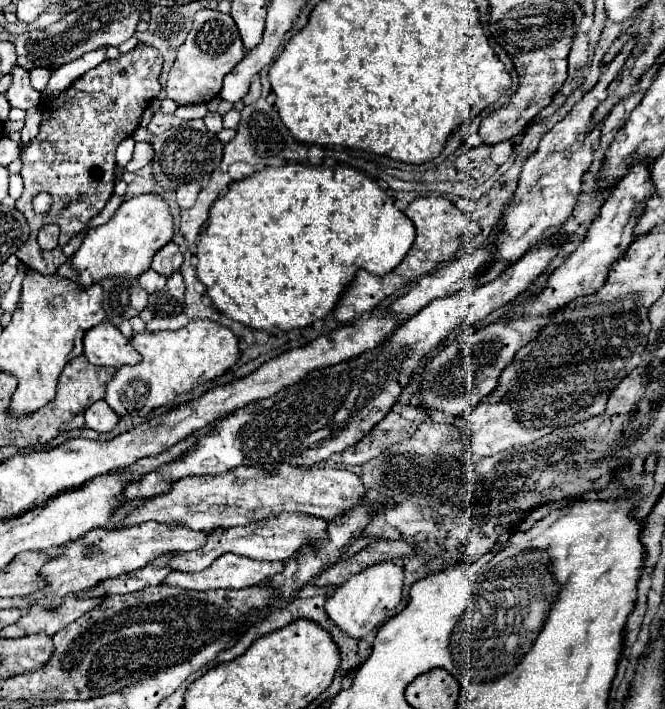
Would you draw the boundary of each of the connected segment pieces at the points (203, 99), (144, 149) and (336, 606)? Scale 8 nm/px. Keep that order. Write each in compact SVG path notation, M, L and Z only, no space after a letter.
M199 10L193 18L191 32L177 48L177 58L169 70L165 84L167 98L175 100L179 106L211 102L223 86L223 76L231 72L231 68L235 68L235 64L239 64L243 56L245 46L231 14L223 14L219 10Z
M137 142L137 144L135 144L133 160L125 166L125 170L137 172L137 170L143 168L151 158L153 158L153 148L151 148L151 144L147 144L147 142Z
M381 562L351 576L347 584L337 586L333 594L327 598L325 610L343 632L347 632L353 638L361 638L367 636L377 624L387 620L389 612L399 604L401 592L403 592L403 566L395 562Z

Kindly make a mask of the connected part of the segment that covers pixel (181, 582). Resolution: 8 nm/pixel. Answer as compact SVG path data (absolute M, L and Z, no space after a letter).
M223 554L201 572L175 570L163 580L163 584L183 590L239 590L267 580L281 572L281 568L283 566L279 566L279 562L255 562L251 558Z

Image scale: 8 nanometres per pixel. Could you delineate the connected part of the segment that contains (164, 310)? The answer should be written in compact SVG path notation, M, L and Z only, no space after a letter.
M175 272L167 278L167 284L163 290L149 294L147 308L155 316L163 318L163 316L179 314L183 310L183 302L185 302L185 282L183 282L183 276Z

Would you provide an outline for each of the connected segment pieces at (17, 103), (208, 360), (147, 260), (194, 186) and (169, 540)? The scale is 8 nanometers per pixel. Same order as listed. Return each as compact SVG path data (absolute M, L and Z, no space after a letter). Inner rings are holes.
M13 66L11 70L11 86L5 92L5 98L13 108L29 110L41 102L41 94L31 86L29 82L29 72L23 66Z
M191 320L187 326L173 332L141 332L131 338L131 344L143 356L135 366L121 366L107 384L105 402L119 414L145 416L153 408L167 406L179 394L225 374L239 360L239 340L223 324L213 320Z
M151 194L135 196L131 200L125 200L107 224L91 228L87 232L79 250L69 258L69 266L77 272L77 284L81 288L89 288L91 284L121 274L137 278L145 270L149 270L153 254L165 244L169 244L171 238L173 218L169 206L159 196Z
M191 182L191 184L183 184L183 188L177 190L177 204L181 210L187 210L195 204L197 200L197 194L199 194L201 186L197 182Z
M145 522L137 524L131 528L119 528L119 530L105 530L99 528L95 532L89 532L87 536L71 542L61 556L51 558L45 562L45 566L39 572L39 578L43 582L43 588L37 592L31 592L25 600L31 606L39 604L45 610L57 608L63 598L71 592L81 592L105 578L115 578L127 572L133 572L135 568L143 568L143 564L149 564L155 556L167 554L167 552L179 552L179 550L195 550L201 548L205 542L207 532L193 532L187 526L167 526L167 524L157 524L157 522ZM95 546L97 552L89 558L85 558L85 548Z

